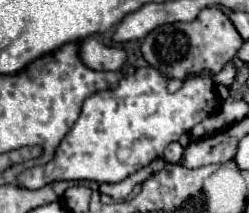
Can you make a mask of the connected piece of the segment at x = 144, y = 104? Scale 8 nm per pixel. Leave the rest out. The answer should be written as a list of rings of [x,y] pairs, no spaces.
[[[147,66],[125,76],[115,90],[93,94],[85,100],[79,120],[59,144],[55,158],[45,166],[21,172],[17,178],[19,186],[37,190],[57,180],[95,180],[113,184],[125,180],[155,158],[161,158],[167,144],[177,142],[179,136],[187,134],[219,106],[213,74],[187,80],[175,94],[167,92],[167,82],[169,78]]]

